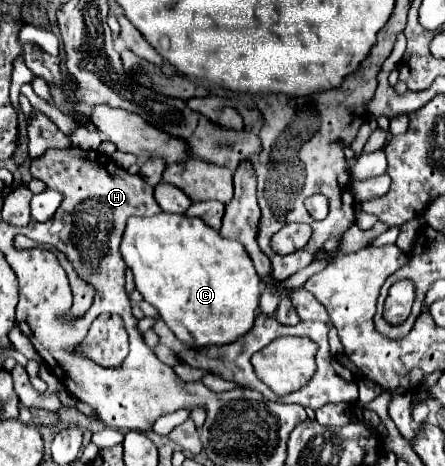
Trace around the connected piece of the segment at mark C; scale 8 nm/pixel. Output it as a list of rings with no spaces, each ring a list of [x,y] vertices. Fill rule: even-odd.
[[[169,213],[129,217],[121,257],[135,275],[137,291],[159,311],[181,343],[223,345],[251,329],[261,295],[253,261],[241,243],[223,239],[199,217]]]

